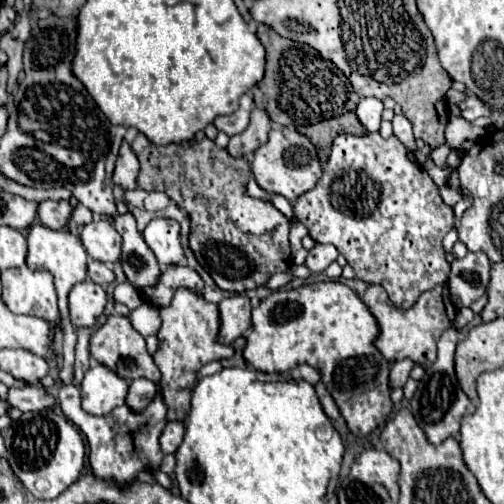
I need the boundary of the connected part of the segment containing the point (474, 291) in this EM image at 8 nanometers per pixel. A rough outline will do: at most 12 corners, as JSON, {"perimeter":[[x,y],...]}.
{"perimeter":[[466,253],[450,263],[450,297],[470,307],[486,293],[490,259]]}

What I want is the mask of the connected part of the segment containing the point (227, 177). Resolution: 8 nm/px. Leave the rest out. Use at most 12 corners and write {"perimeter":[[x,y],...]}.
{"perimeter":[[206,137],[132,141],[138,187],[190,213],[220,289],[290,269],[290,221]]}

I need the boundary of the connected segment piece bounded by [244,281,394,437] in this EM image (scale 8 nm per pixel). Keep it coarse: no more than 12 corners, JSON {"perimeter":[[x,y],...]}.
{"perimeter":[[344,283],[274,291],[244,357],[308,363],[348,429],[392,411],[378,321]]}

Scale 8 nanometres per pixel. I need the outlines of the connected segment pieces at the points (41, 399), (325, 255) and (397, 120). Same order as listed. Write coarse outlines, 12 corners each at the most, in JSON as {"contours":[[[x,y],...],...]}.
{"contours":[[[10,387],[8,403],[20,411],[52,409],[46,389]],[[316,243],[306,257],[312,273],[322,273],[338,251],[334,245]],[[394,115],[394,135],[414,149],[412,125],[404,115]]]}

